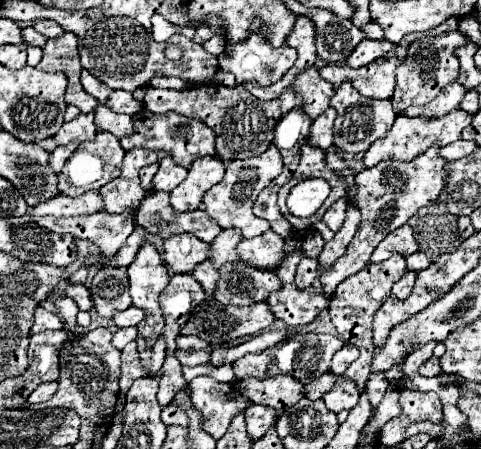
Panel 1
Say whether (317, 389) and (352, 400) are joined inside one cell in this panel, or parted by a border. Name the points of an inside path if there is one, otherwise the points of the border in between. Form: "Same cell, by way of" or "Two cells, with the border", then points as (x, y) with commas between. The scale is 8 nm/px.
Two cells, with the border (322, 398), (324, 394), (327, 394), (330, 390), (332, 390), (333, 385), (336, 383), (337, 377)

